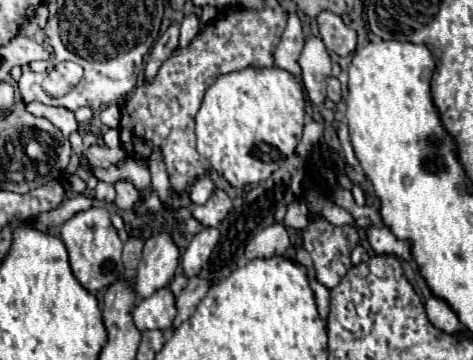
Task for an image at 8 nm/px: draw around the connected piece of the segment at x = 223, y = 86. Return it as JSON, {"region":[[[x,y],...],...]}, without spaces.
{"region":[[[246,67],[220,75],[214,85],[208,87],[202,107],[196,113],[196,137],[198,153],[210,161],[210,165],[232,185],[244,187],[268,179],[282,161],[294,153],[298,137],[302,139],[304,127],[304,89],[302,83],[280,67],[256,69]]]}

